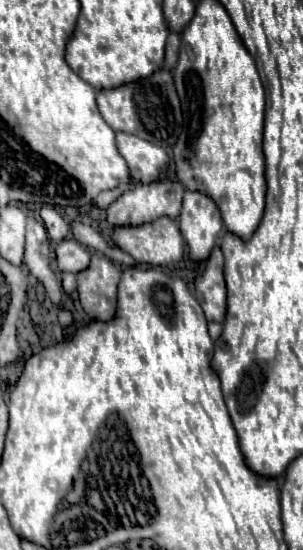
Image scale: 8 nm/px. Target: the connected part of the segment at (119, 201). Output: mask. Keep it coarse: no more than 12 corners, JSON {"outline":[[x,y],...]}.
{"outline":[[164,180],[120,194],[106,210],[110,226],[178,218],[184,188]]}

